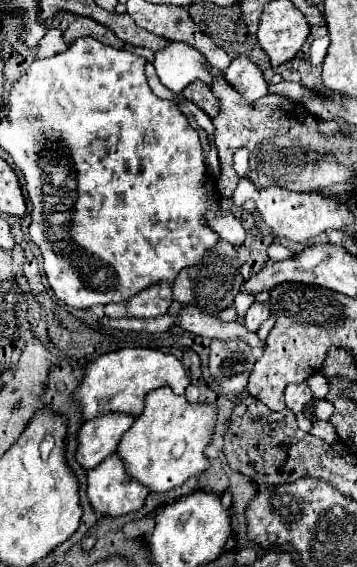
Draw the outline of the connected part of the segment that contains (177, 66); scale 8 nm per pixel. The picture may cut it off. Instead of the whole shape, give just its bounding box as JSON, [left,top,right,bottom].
[153,41,209,95]

